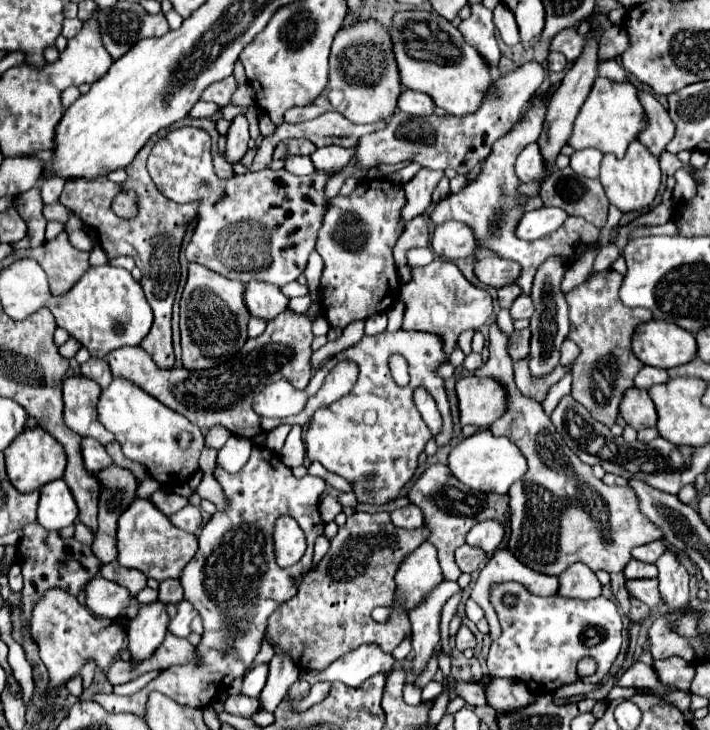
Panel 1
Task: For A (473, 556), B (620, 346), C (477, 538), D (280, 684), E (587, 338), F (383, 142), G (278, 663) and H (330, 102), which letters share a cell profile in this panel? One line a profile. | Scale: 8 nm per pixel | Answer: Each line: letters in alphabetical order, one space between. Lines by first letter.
A
B E
C
D G
F
H

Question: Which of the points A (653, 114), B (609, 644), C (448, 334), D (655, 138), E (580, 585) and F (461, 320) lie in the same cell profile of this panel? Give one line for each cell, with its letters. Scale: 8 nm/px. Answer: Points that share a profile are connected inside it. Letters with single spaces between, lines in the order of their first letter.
A D
B
C F
E

